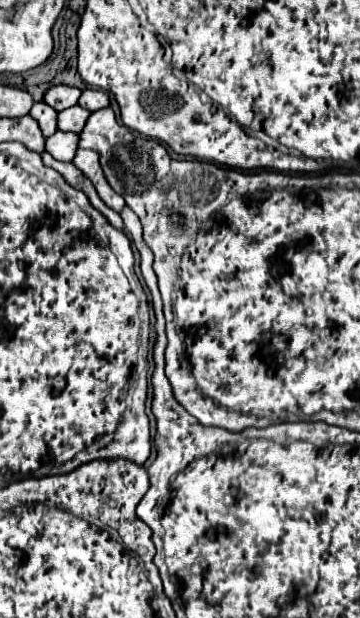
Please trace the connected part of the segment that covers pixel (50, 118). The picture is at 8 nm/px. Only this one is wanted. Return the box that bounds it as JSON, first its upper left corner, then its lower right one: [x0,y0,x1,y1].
[30,102,58,138]

